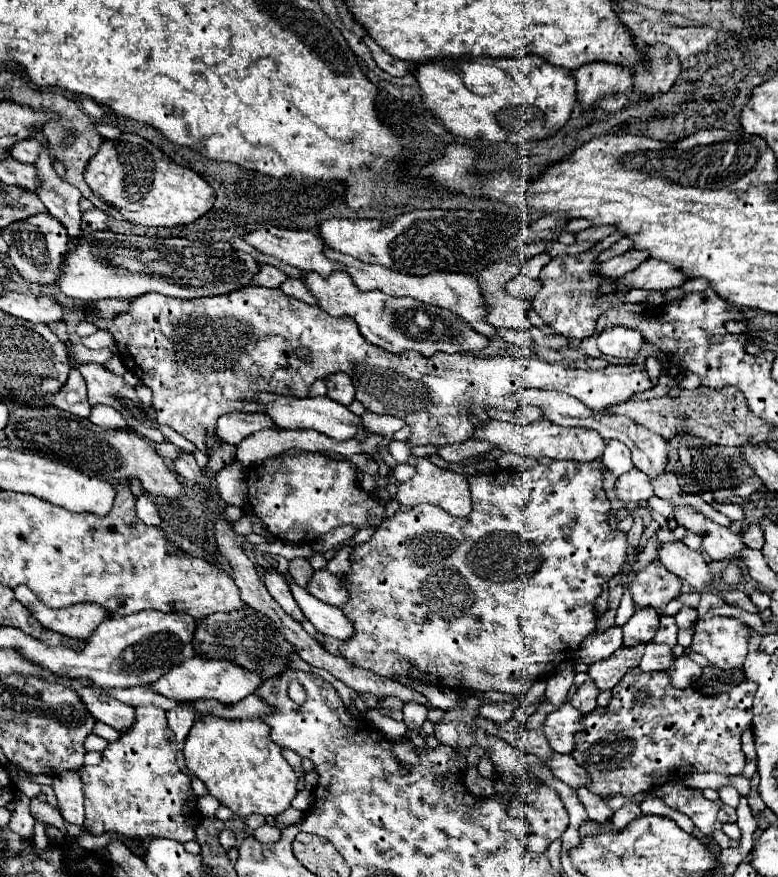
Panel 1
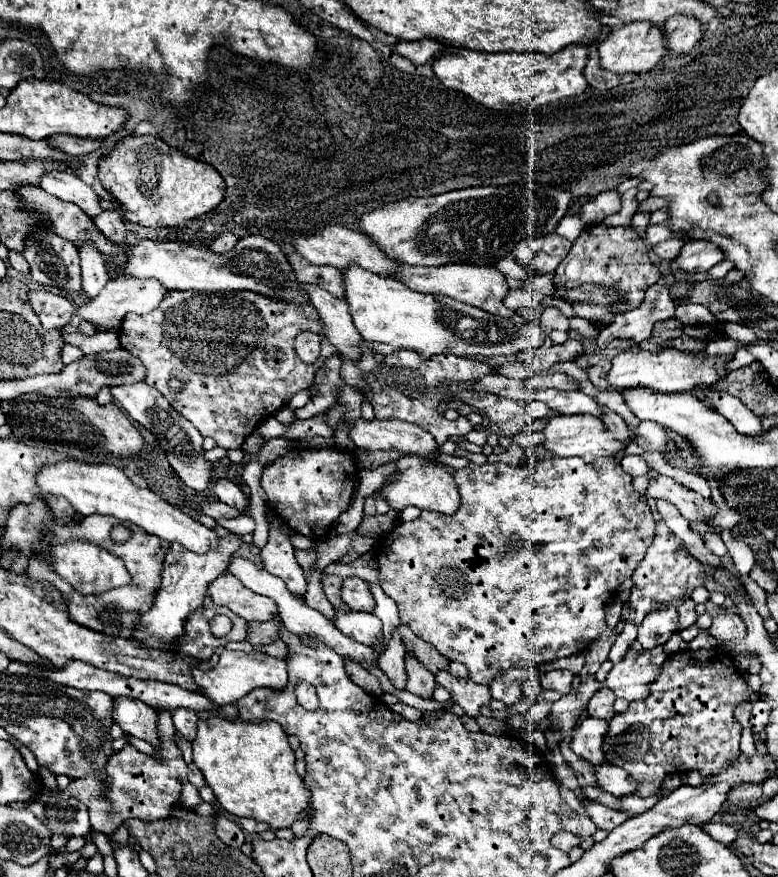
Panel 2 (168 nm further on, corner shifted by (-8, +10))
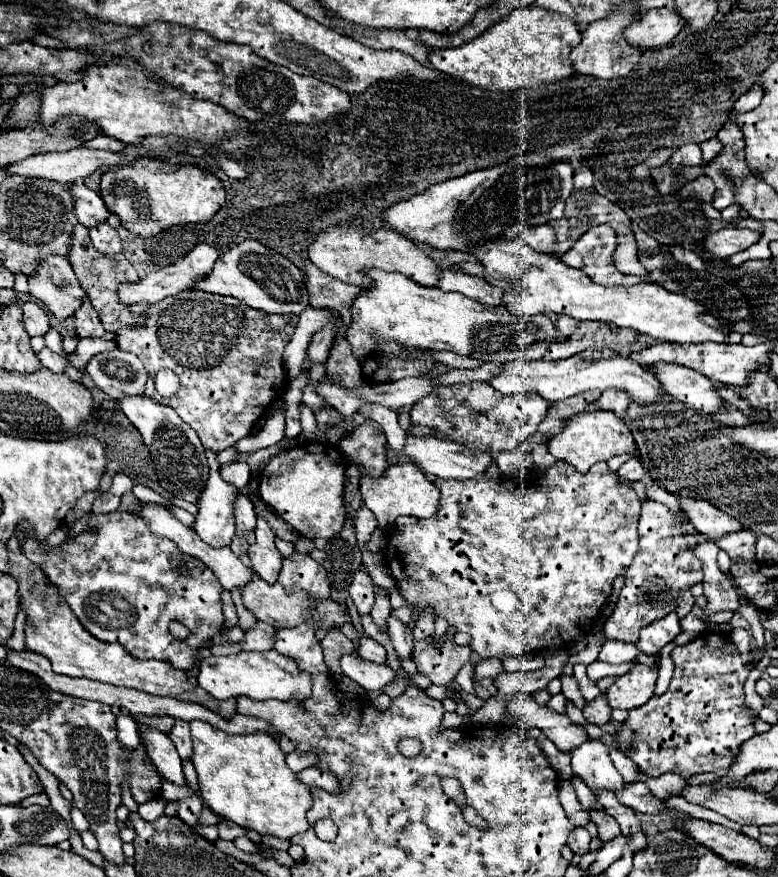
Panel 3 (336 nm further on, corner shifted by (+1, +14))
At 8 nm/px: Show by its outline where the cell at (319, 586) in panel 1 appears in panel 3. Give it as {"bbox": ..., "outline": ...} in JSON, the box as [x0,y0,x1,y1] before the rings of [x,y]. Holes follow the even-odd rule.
{"bbox":[349,571,375,615],"outline":[[[357,571],[353,575],[353,581],[349,585],[349,597],[351,601],[355,603],[357,611],[361,615],[367,615],[373,607],[373,601],[375,601],[375,593],[373,593],[373,581],[369,575]]]}

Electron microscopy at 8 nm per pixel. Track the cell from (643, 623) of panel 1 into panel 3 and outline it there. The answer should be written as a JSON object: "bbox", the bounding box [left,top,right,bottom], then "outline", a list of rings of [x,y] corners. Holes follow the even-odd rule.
{"bbox":[637,613,681,655],"outline":[[[669,613],[661,621],[653,621],[653,625],[647,625],[645,629],[641,629],[637,649],[647,655],[657,655],[661,651],[661,647],[665,643],[673,641],[679,633],[681,633],[681,627],[679,627],[677,615]]]}

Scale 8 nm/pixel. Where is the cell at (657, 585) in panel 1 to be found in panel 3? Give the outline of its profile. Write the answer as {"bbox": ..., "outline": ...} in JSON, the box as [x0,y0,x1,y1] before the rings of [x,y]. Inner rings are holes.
{"bbox":[605,501,703,643],"outline":[[[647,501],[643,503],[641,509],[641,519],[639,519],[639,551],[637,557],[633,561],[633,565],[627,569],[625,573],[625,587],[619,593],[619,601],[611,613],[611,617],[605,623],[605,637],[607,639],[623,639],[623,641],[631,641],[637,643],[639,639],[639,629],[649,625],[655,619],[665,617],[667,613],[675,611],[675,607],[681,603],[681,595],[695,583],[703,581],[703,571],[701,571],[701,563],[699,559],[693,555],[693,547],[699,543],[699,539],[695,537],[687,537],[681,531],[681,519],[673,517],[671,511],[657,501]]]}

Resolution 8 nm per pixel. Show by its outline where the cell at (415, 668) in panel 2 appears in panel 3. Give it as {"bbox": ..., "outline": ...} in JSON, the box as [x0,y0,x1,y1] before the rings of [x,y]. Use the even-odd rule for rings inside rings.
{"bbox":[387,617,413,659],"outline":[[[389,617],[387,621],[389,629],[387,629],[387,635],[397,651],[397,657],[399,659],[411,659],[411,653],[413,653],[413,633],[405,629],[405,625],[401,621],[397,621],[395,617]]]}

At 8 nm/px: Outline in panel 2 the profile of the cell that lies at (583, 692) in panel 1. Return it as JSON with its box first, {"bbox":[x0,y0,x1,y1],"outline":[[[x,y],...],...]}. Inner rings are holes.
{"bbox":[586,689,616,721],"outline":[[[602,689],[602,691],[598,691],[598,693],[590,699],[590,703],[588,703],[588,707],[586,707],[586,713],[588,713],[590,717],[606,719],[606,721],[608,721],[608,719],[614,717],[614,709],[612,709],[614,701],[616,701],[614,693],[610,693],[610,689]]]}

